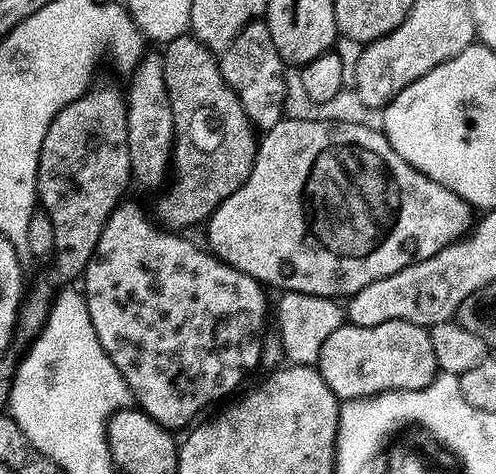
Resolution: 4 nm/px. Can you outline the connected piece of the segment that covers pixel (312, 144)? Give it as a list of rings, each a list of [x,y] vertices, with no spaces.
[[[284,118],[277,122],[277,126],[262,133],[255,149],[255,161],[249,178],[245,178],[242,186],[233,190],[233,194],[229,194],[229,198],[225,198],[225,202],[221,202],[221,206],[217,206],[217,210],[211,213],[205,224],[205,229],[207,228],[205,244],[218,260],[223,260],[229,266],[249,274],[264,286],[272,284],[273,287],[283,292],[304,292],[314,296],[350,298],[353,294],[357,294],[357,290],[365,290],[369,282],[389,278],[389,274],[397,274],[397,270],[405,266],[416,264],[425,258],[433,258],[433,254],[437,254],[453,241],[462,240],[473,227],[471,212],[473,213],[472,205],[462,200],[457,194],[453,194],[453,190],[441,186],[441,182],[433,182],[433,178],[409,166],[409,162],[405,162],[401,154],[393,150],[393,146],[382,131],[349,122],[299,121]]]

